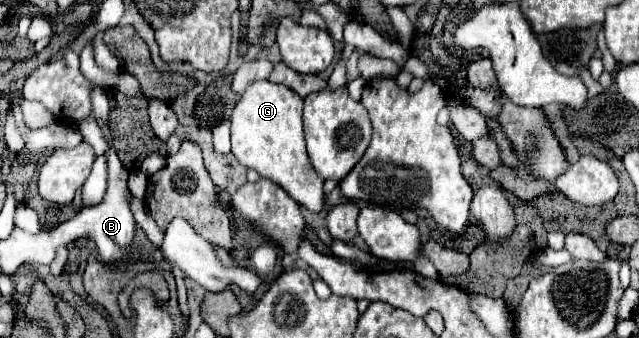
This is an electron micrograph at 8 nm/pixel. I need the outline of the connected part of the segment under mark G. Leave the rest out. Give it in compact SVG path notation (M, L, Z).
M269 80L253 82L237 102L231 116L231 152L243 166L253 168L267 180L279 184L299 206L317 214L325 206L325 178L311 166L301 116L303 98L299 94L293 94L293 90L285 86L271 84Z

